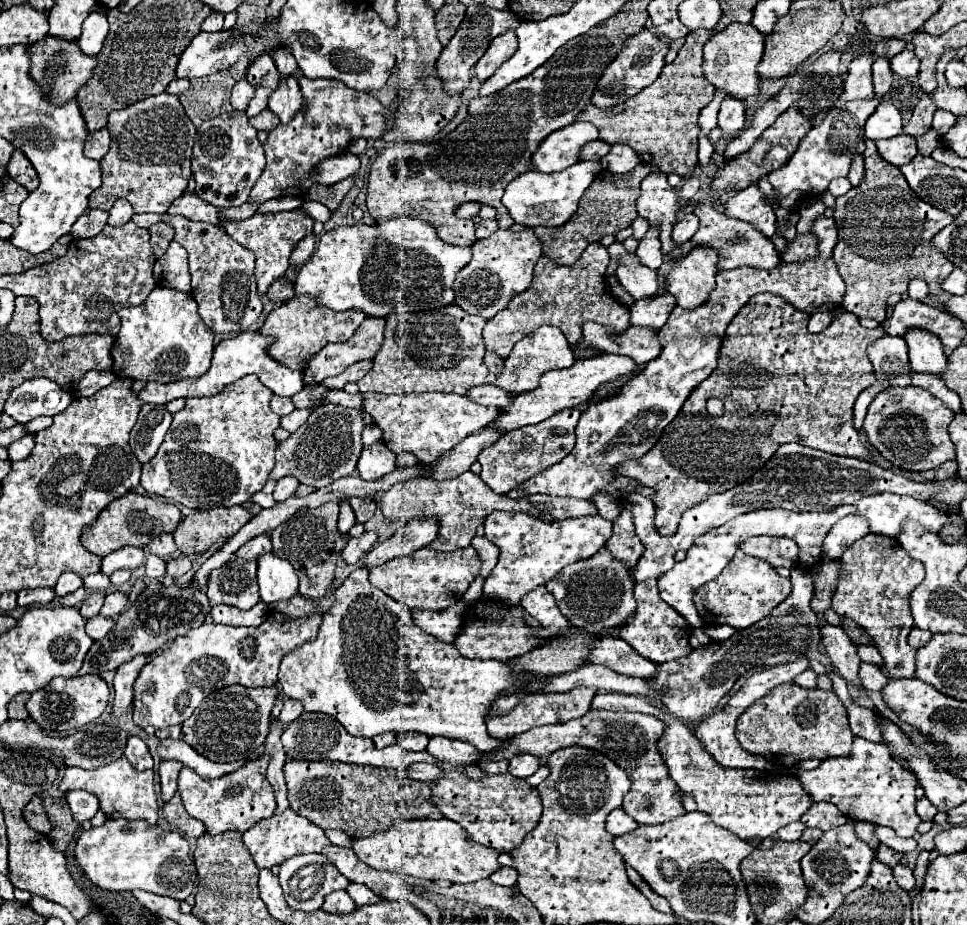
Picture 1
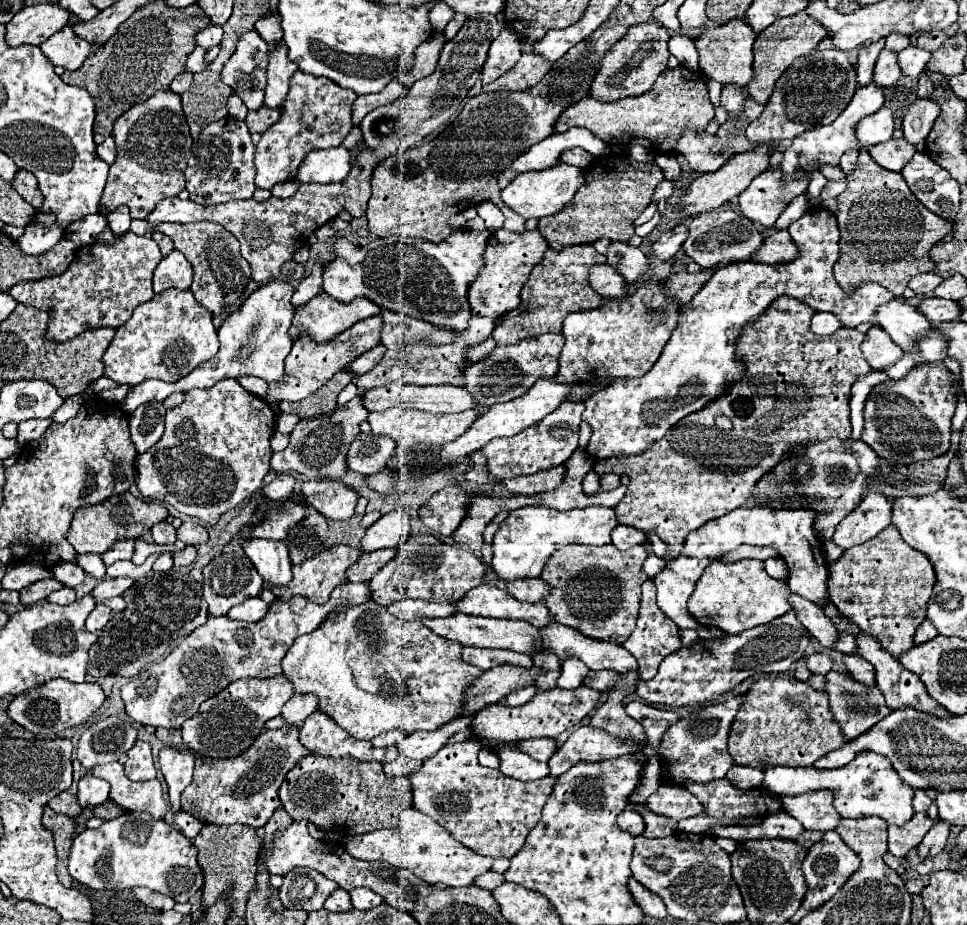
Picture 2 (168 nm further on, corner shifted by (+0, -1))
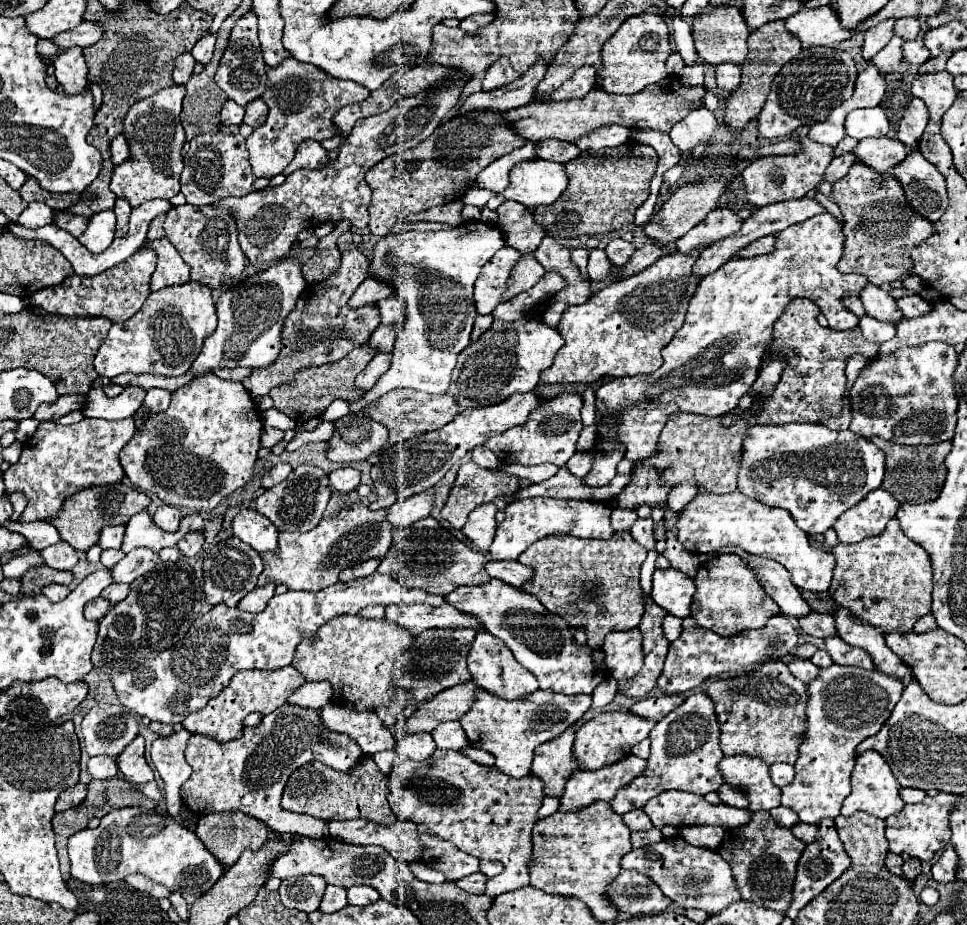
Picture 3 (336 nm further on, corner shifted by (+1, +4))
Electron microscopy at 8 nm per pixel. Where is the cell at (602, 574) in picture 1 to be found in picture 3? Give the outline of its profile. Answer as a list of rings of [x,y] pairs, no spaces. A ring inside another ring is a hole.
[[[615,533],[613,539],[579,539],[571,535],[551,535],[535,541],[519,561],[535,569],[533,581],[523,585],[523,591],[535,595],[551,613],[563,617],[573,629],[583,629],[587,645],[601,649],[605,635],[611,631],[629,631],[639,625],[643,615],[643,593],[639,585],[639,569],[647,557],[647,549],[639,545],[631,533]]]

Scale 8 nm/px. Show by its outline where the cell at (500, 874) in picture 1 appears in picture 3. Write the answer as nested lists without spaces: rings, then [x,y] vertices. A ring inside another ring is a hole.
[[[473,873],[469,877],[463,877],[463,879],[455,881],[455,883],[457,883],[457,887],[465,889],[467,893],[481,895],[481,893],[485,893],[485,881],[487,881],[487,877],[483,873]]]

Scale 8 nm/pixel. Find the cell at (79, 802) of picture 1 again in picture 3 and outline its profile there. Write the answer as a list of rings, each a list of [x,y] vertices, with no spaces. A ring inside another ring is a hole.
[[[93,757],[89,759],[87,763],[87,771],[91,775],[91,779],[109,779],[109,777],[115,777],[117,775],[117,763],[113,757]]]

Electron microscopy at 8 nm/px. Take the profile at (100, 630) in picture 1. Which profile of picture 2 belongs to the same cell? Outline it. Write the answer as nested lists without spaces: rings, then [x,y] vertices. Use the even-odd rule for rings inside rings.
[[[98,604],[98,606],[90,612],[90,616],[88,616],[88,620],[86,620],[86,628],[88,628],[90,632],[100,632],[102,626],[106,626],[108,620],[110,620],[110,608],[104,606],[104,604]]]

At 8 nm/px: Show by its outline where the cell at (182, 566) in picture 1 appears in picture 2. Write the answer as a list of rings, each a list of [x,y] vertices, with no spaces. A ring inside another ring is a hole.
[[[186,546],[184,550],[174,552],[174,566],[188,566],[196,560],[196,548],[194,546]]]

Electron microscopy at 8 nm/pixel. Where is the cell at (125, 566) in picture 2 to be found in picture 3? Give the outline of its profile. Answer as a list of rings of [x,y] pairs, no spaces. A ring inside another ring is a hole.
[[[109,549],[109,551],[103,551],[103,553],[101,553],[101,563],[103,563],[103,567],[111,569],[111,567],[117,565],[123,557],[125,557],[125,553],[123,553],[121,549]]]

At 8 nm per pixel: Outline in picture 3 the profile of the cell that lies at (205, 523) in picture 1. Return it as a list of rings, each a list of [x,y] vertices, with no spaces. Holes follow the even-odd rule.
[[[193,513],[193,515],[187,515],[181,519],[181,525],[179,525],[181,531],[189,533],[189,531],[201,531],[203,529],[203,517]]]

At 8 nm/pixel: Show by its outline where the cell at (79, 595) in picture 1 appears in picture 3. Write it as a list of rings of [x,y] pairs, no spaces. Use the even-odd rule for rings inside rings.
[[[49,585],[49,587],[43,587],[43,595],[45,595],[49,601],[61,601],[61,599],[65,599],[65,595],[69,595],[69,587]]]

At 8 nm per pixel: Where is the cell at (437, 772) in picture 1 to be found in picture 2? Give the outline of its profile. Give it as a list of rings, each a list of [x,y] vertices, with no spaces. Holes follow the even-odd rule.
[[[398,756],[394,762],[384,764],[384,772],[386,772],[386,776],[408,776],[410,772],[418,770],[420,766],[422,766],[422,762],[418,762],[418,760]]]

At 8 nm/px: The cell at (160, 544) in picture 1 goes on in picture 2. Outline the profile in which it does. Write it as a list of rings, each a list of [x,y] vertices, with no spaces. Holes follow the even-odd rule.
[[[158,522],[152,526],[152,538],[156,544],[174,544],[176,542],[176,528],[170,522]]]

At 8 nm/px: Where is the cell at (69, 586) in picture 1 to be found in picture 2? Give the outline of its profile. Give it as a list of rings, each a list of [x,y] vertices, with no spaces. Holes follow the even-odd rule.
[[[58,560],[52,566],[52,574],[54,574],[56,580],[60,580],[68,588],[74,588],[74,586],[78,586],[78,584],[84,582],[84,570],[78,564],[74,564],[74,562]]]

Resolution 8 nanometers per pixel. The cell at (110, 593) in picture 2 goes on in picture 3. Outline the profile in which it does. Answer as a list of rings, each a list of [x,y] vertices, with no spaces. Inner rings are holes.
[[[133,549],[131,553],[127,553],[113,569],[113,583],[131,583],[137,577],[145,575],[147,571],[151,571],[159,561],[159,555],[153,553],[151,549]]]

